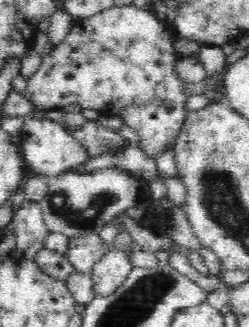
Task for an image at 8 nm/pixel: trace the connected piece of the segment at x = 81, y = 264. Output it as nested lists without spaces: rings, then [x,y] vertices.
[[[89,233],[88,235],[70,237],[69,248],[66,252],[67,259],[71,261],[75,272],[92,272],[92,268],[101,258],[101,255],[109,250],[109,246],[101,241],[98,233]]]

